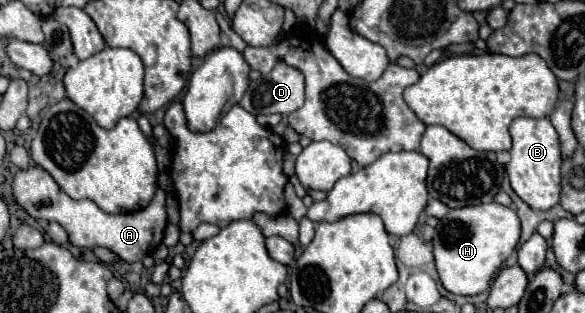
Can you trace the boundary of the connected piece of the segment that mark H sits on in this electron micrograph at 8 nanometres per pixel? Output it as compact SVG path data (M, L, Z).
M495 201L451 209L435 227L433 253L435 267L443 287L455 295L479 295L489 289L489 283L515 251L521 237L521 221L515 209Z

